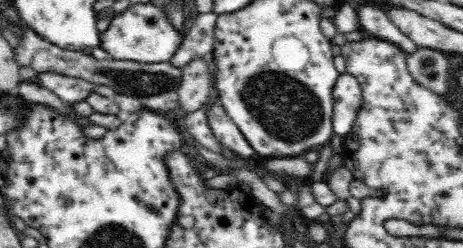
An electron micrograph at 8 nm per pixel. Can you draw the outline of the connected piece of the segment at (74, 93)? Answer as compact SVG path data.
M55 72L37 73L35 81L67 103L85 101L95 88L88 80Z

